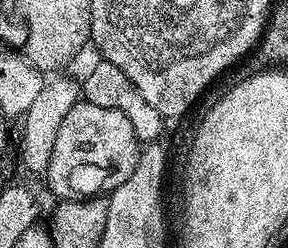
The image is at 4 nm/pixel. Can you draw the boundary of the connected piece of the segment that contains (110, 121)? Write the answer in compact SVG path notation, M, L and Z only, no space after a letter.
M80 101L71 109L68 117L60 121L60 129L56 129L56 141L52 141L52 157L46 166L44 180L46 179L47 185L50 186L51 193L59 195L57 198L62 201L102 197L114 191L124 181L128 181L128 177L132 177L139 154L140 144L136 137L136 129L132 129L132 121L128 121L124 113Z

